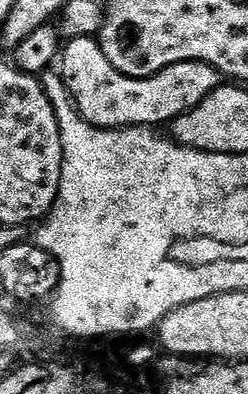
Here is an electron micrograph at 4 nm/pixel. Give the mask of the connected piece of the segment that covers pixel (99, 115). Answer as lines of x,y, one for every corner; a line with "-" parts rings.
83,37
68,41
61,52
59,73
63,84
70,93
75,107
83,120
100,130
120,130
128,127
158,127
173,122
181,113
196,108
215,88
220,87
221,74
211,64
190,60
185,63
173,63
148,79
129,78
105,57
98,41
94,37

